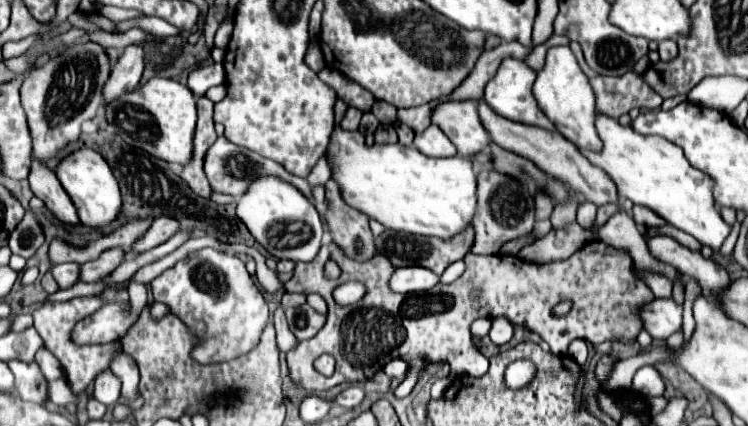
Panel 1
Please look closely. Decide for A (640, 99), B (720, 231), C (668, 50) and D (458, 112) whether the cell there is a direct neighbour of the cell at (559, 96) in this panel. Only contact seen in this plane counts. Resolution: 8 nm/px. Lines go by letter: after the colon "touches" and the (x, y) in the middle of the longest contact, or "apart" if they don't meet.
A: touches (595, 95)
B: touches (598, 135)
C: apart
D: apart

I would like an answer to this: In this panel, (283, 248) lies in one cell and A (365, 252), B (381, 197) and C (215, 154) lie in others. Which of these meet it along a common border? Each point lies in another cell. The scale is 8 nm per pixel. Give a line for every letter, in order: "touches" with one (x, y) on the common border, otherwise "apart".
A: touches (323, 224)
B: apart
C: touches (280, 179)

